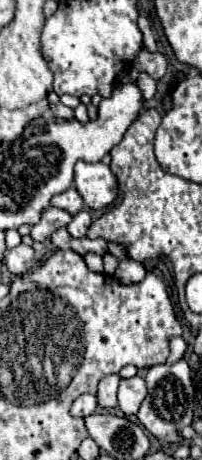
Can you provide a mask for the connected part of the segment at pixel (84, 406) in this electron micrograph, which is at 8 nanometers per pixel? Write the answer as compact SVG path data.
M79 395L73 405L71 405L71 415L73 417L87 417L87 415L93 415L97 411L97 397L95 395Z

